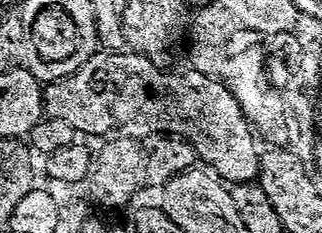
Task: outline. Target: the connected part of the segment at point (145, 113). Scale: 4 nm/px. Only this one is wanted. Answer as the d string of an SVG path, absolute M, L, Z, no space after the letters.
M101 50L69 78L46 85L43 94L46 115L52 120L69 122L77 134L83 135L84 132L87 136L103 136L119 128L125 128L124 133L129 136L138 136L143 131L147 134L180 135L194 144L198 157L203 162L210 162L212 171L221 180L229 184L254 183L259 176L261 152L257 150L257 138L250 121L231 89L216 77L203 75L192 68L177 74L161 70L154 62L150 55L136 54L130 50Z

